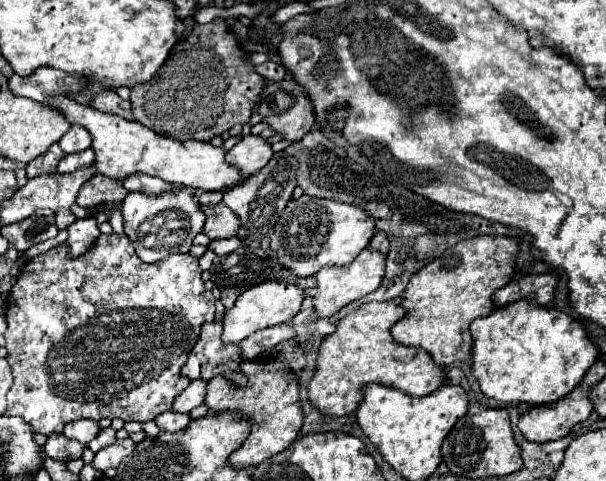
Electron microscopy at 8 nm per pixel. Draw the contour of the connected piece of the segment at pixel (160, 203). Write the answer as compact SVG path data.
M186 188L178 194L162 194L162 196L144 196L138 192L130 192L122 202L122 218L124 218L124 234L130 238L130 242L136 248L136 254L146 260L162 260L170 252L188 252L192 246L192 236L196 236L206 216L200 212L200 202L196 196Z

